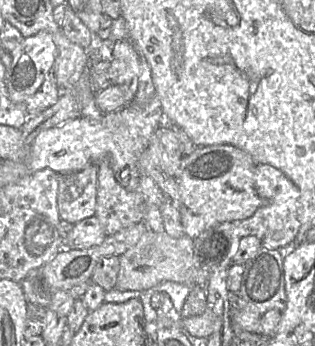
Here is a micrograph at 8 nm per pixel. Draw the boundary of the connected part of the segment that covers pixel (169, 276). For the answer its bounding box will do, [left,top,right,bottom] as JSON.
[115,230,208,291]

